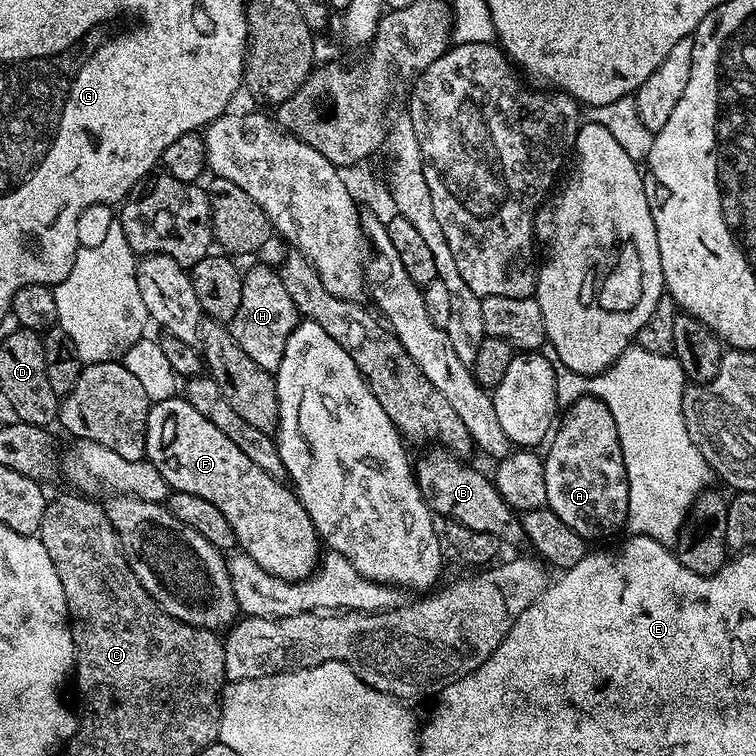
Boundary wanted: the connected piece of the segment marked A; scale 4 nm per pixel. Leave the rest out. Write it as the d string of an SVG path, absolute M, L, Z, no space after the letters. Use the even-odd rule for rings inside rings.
M582 396L567 405L565 412L568 413L565 414L564 421L561 424L559 421L547 445L548 456L543 457L548 499L546 506L554 514L558 514L558 518L562 518L562 522L566 522L570 530L584 537L585 541L592 542L599 536L608 536L620 527L625 527L628 518L628 475L624 469L624 455L620 449L616 423L603 401L597 400L595 396Z

